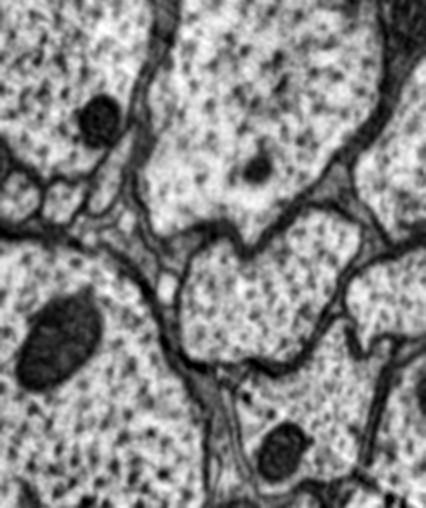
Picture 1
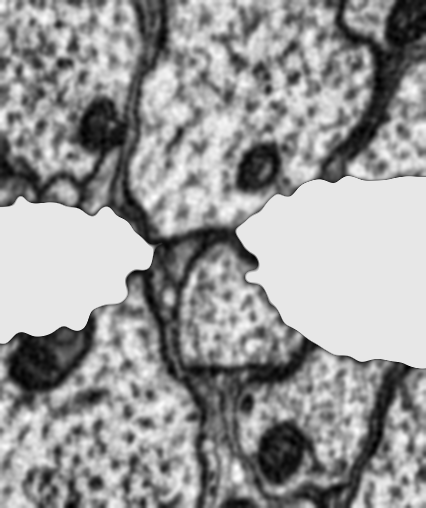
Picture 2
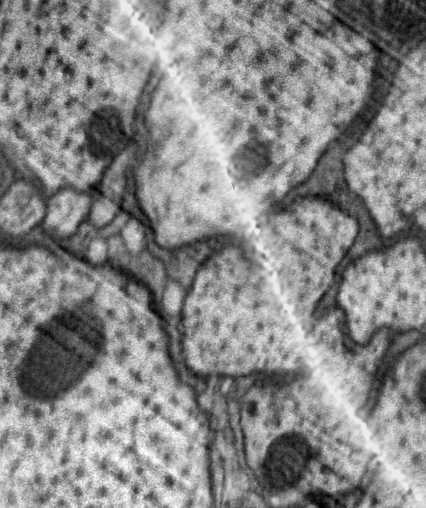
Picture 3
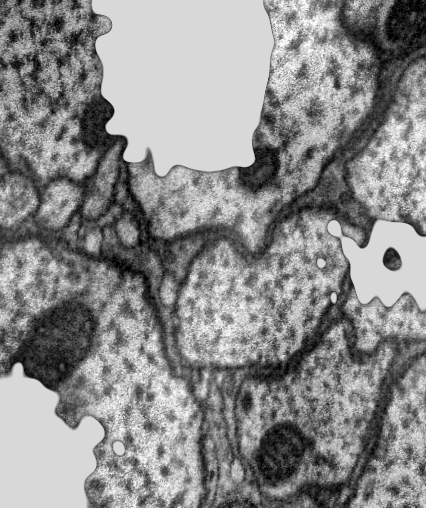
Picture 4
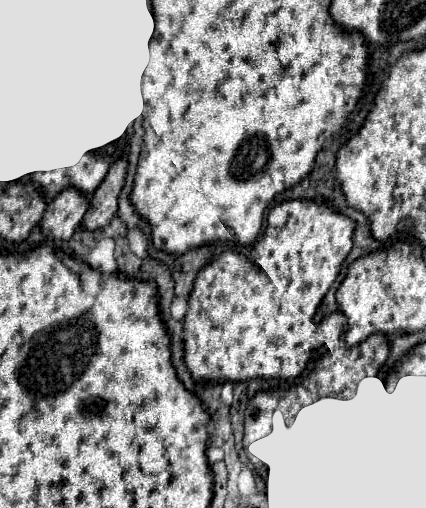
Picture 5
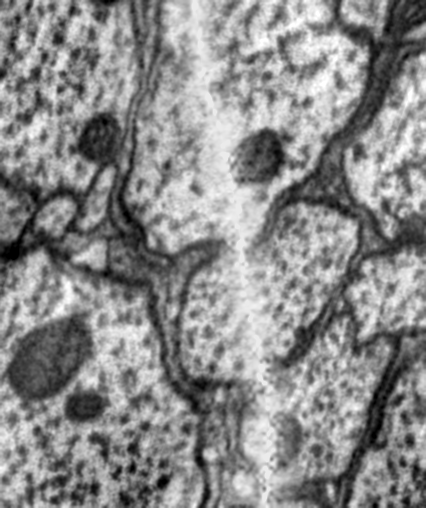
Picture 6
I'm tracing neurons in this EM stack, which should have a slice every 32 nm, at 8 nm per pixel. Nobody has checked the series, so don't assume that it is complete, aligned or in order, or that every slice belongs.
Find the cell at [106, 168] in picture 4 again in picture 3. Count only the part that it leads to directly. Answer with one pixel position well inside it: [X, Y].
[108, 197]

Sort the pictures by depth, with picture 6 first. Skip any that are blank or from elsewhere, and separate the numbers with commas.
6, 5, 2, 4, 3, 1

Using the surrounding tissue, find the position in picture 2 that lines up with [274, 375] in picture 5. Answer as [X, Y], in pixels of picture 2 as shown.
[266, 365]

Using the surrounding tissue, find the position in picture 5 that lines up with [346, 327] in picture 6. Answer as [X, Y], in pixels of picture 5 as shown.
[339, 327]

